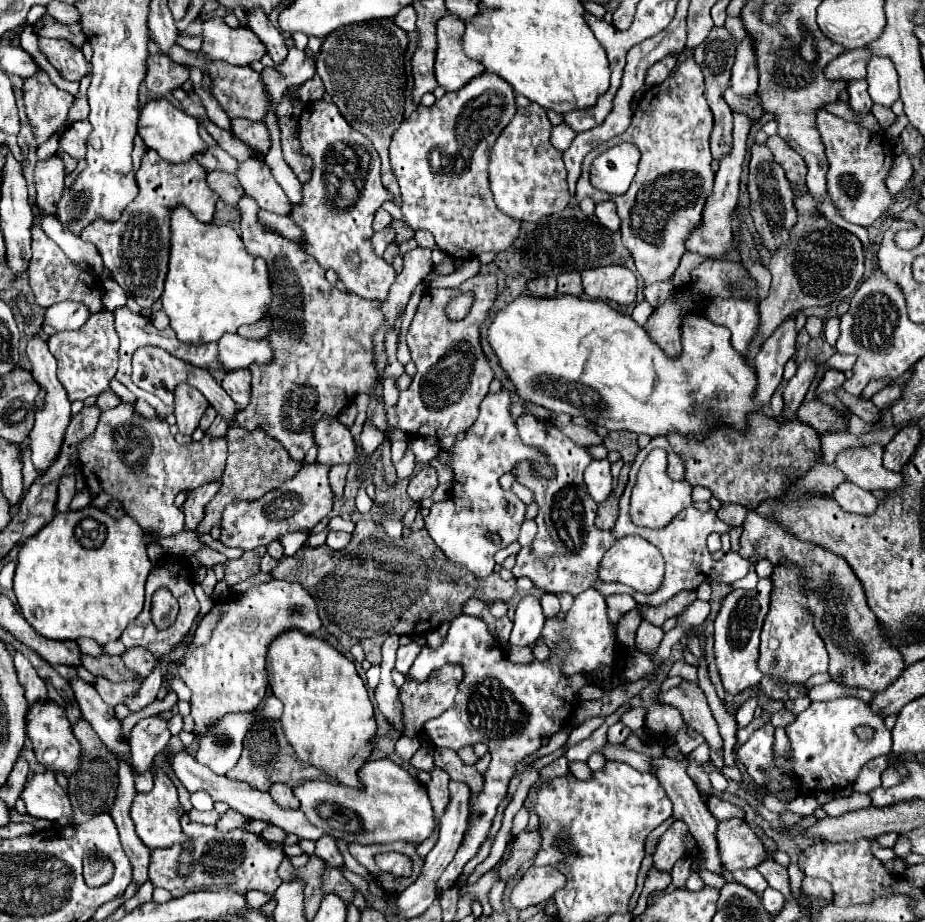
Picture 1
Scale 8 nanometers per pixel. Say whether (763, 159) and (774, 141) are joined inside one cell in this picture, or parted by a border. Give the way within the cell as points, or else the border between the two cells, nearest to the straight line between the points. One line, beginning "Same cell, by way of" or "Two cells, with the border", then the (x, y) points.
Two cells, with the border (765, 144), (771, 149), (775, 162), (783, 167), (787, 180), (790, 182), (791, 190), (795, 194)

